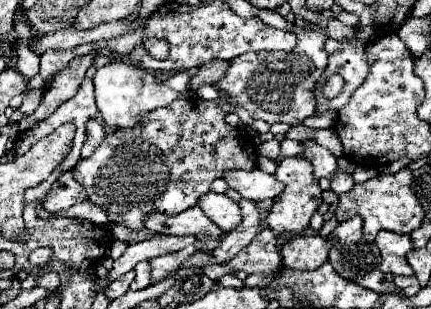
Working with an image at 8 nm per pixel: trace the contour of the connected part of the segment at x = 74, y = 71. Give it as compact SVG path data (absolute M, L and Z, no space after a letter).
M91 52L91 54L87 54L87 56L79 56L79 58L71 60L69 66L67 66L65 70L61 70L61 72L51 80L51 86L45 90L39 108L37 108L31 116L23 118L23 120L17 124L19 130L24 132L27 128L35 126L35 124L43 121L43 118L47 118L61 102L65 102L67 98L73 98L73 94L79 90L79 84L81 84L83 76L85 76L85 72L87 72L87 68L91 66L91 62L93 62L95 56L97 56L97 54Z

